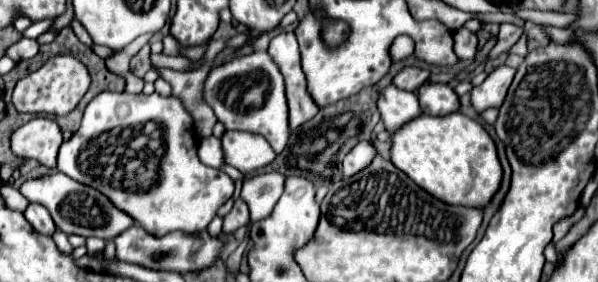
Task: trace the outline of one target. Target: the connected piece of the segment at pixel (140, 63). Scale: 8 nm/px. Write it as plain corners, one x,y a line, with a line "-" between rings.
146,44
146,46
130,60
130,70
132,70
136,76
144,76
150,68
152,68
152,62
150,62
150,46

